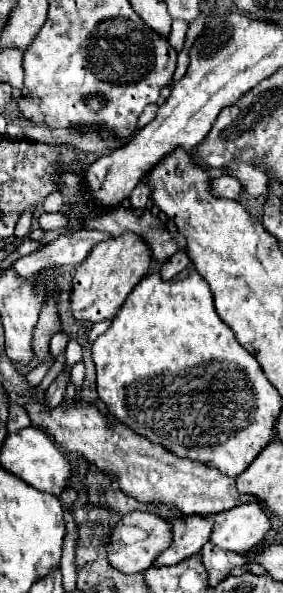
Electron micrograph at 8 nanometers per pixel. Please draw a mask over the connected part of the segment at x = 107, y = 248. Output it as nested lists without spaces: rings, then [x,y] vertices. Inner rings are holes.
[[[126,232],[118,238],[98,242],[74,274],[74,280],[72,280],[72,288],[74,288],[72,290],[72,314],[80,322],[100,322],[106,318],[114,318],[114,314],[124,304],[126,296],[148,274],[150,262],[152,262],[150,246],[142,240],[140,234]]]

